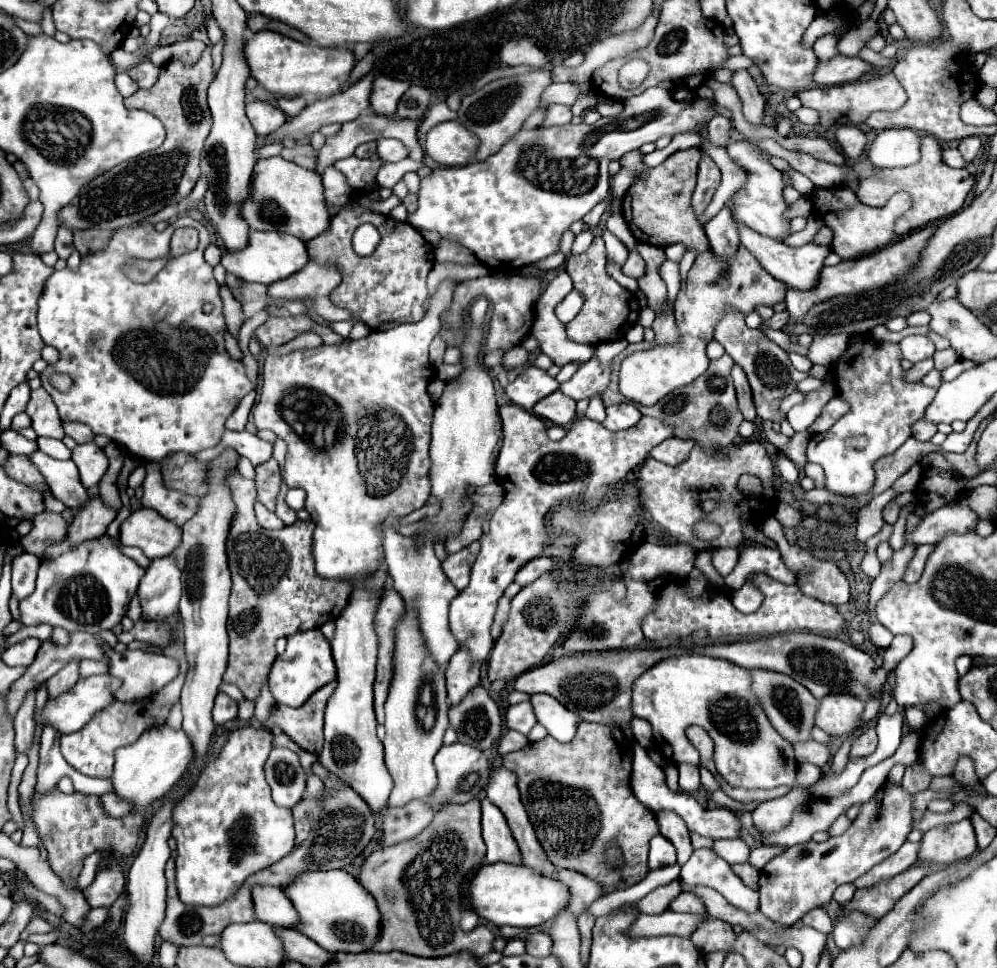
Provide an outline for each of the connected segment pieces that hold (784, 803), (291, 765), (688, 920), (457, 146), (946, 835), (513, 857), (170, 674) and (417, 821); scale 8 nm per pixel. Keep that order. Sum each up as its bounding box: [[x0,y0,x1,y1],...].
[[753,789,809,833],[265,747,305,809],[631,911,709,937],[425,121,479,167],[921,819,975,863],[483,799,521,865],[109,651,179,701],[383,801,435,845]]

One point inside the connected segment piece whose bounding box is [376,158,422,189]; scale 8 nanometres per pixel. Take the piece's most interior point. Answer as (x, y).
(388, 175)

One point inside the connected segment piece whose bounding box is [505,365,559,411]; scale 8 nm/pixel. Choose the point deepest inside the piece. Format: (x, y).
(533, 384)

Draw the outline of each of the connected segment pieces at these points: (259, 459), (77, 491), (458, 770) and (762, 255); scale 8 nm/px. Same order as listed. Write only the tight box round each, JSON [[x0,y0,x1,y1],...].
[[195,431,271,465],[29,449,89,509],[427,743,491,809],[739,223,831,291]]

